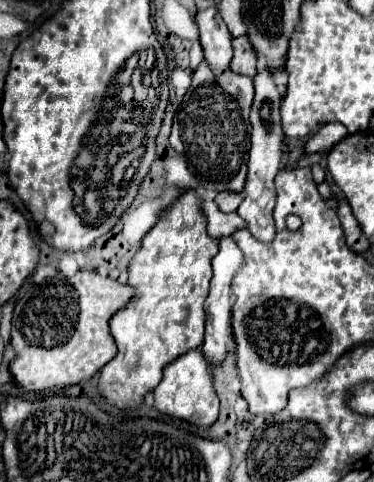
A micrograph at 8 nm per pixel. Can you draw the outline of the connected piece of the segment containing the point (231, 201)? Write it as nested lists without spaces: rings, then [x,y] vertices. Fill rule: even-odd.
[[[223,191],[223,193],[217,193],[217,195],[215,195],[217,207],[219,207],[221,211],[227,211],[227,213],[229,213],[229,211],[237,211],[237,207],[241,205],[241,201],[243,201],[243,193],[233,193],[233,191],[231,191],[231,193],[229,193],[229,191],[225,193],[225,191]]]

